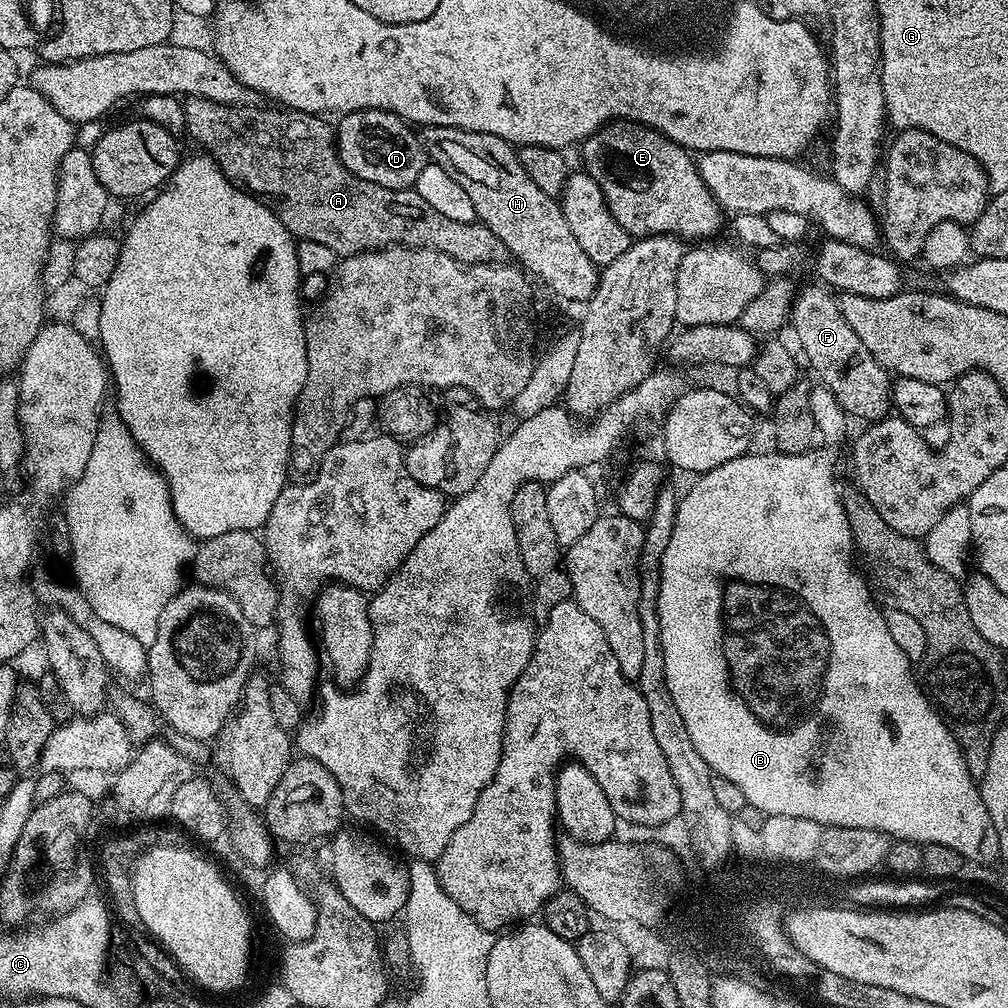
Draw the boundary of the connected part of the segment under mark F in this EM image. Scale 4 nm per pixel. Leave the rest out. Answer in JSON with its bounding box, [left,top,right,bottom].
[790,282,892,422]

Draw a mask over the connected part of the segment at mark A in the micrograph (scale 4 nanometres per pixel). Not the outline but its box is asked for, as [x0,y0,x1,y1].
[182,96,509,264]

